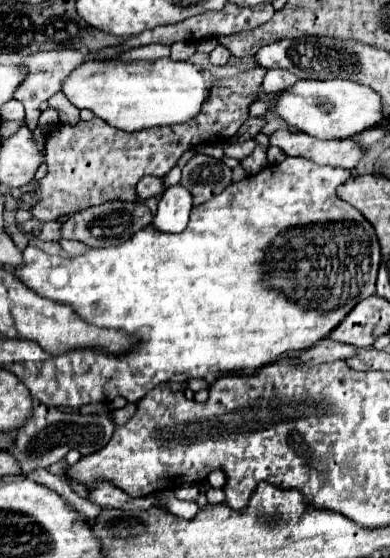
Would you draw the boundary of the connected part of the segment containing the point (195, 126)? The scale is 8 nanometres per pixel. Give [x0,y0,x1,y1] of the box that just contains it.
[31,67,265,221]

